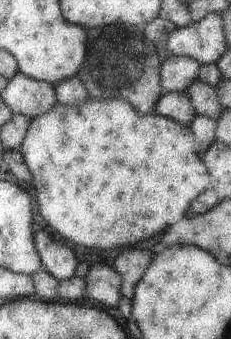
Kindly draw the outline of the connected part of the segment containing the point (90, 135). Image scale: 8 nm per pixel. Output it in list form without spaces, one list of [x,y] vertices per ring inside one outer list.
[[[85,100],[67,106],[57,102],[51,111],[31,119],[28,134],[18,148],[32,173],[37,210],[47,226],[79,246],[96,250],[129,248],[179,222],[192,200],[211,186],[211,170],[195,152],[195,136],[189,125],[158,114],[141,116],[121,100]]]

